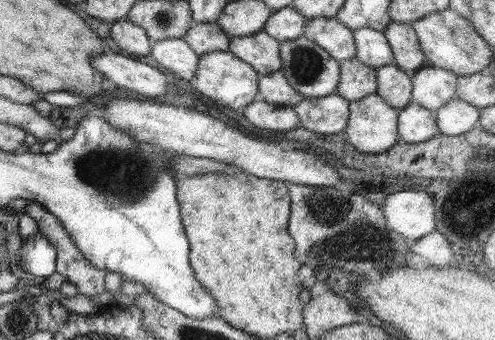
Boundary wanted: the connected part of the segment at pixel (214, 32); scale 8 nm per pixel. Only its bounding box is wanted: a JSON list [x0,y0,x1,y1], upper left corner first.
[182,22,231,56]

